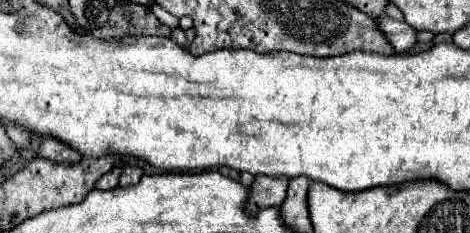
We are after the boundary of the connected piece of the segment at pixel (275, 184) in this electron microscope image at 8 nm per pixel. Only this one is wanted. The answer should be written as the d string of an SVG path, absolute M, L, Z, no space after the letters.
M256 176L252 186L250 186L246 212L252 216L252 208L264 210L264 208L270 208L270 206L282 206L282 202L286 198L288 182L290 180L286 176L278 176L278 178Z

